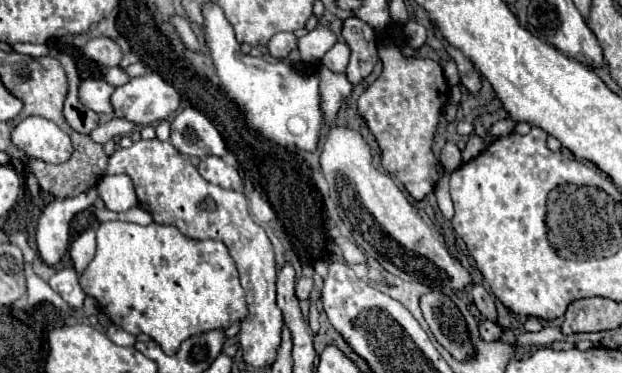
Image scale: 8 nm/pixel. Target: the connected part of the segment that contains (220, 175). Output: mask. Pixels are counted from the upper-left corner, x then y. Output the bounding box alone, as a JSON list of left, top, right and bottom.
[198,156,242,190]

